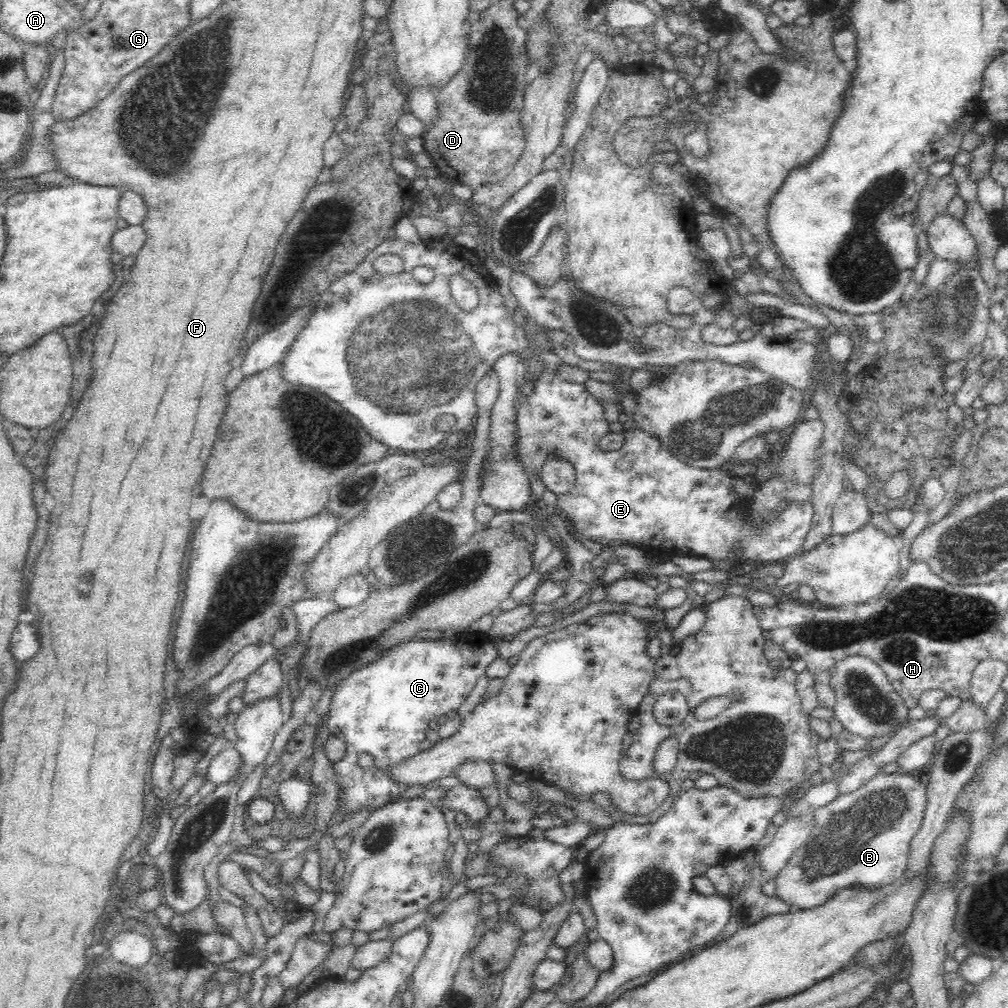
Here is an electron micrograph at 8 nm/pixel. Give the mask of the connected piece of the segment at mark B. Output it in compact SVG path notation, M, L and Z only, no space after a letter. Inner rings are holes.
M882 772L859 790L841 795L831 804L814 812L816 826L806 845L801 845L790 855L788 862L773 878L776 886L775 895L793 910L802 910L820 906L835 890L843 886L877 887L896 880L907 870L912 838L920 831L925 807L926 790L915 773Z

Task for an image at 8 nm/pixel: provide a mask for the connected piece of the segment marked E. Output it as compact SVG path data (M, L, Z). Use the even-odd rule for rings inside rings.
M548 370L536 382L534 394L530 398L516 398L516 419L520 432L518 453L532 476L540 471L550 454L568 457L576 467L576 480L572 490L557 497L557 506L566 511L575 524L575 528L584 538L598 544L621 544L638 547L646 556L663 557L681 554L682 556L707 557L710 561L747 560L757 567L768 563L777 564L792 554L796 554L806 540L814 518L814 501L811 493L805 491L778 503L764 524L756 526L750 496L738 499L736 494L736 476L721 467L703 469L690 466L664 448L654 436L640 429L624 432L625 443L613 451L600 450L597 442L607 433L609 423L603 415L603 407L594 395L582 383L572 383L560 379L557 372Z

